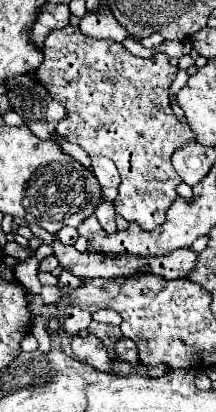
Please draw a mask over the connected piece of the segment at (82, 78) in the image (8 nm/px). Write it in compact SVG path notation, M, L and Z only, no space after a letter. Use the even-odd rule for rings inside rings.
M70 24L64 30L54 30L48 34L44 40L44 62L34 72L50 96L66 108L66 116L56 124L56 132L68 142L84 148L88 156L108 156L116 164L122 182L118 186L118 198L112 204L122 218L138 222L144 230L154 230L160 226L166 210L178 198L176 188L182 180L176 174L170 156L184 142L192 140L190 126L182 126L176 120L168 100L168 90L176 78L176 72L178 68L170 64L168 54L156 52L152 58L138 58L122 44L114 40L90 38L82 34L78 26Z

